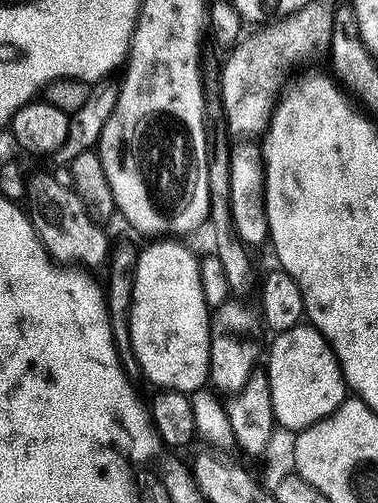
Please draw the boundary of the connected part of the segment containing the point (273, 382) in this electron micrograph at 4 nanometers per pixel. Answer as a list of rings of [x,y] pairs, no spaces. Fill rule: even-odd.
[[[299,323],[273,340],[264,370],[270,384],[275,422],[286,429],[301,431],[332,415],[347,400],[348,390],[340,363],[322,332],[309,323]]]

